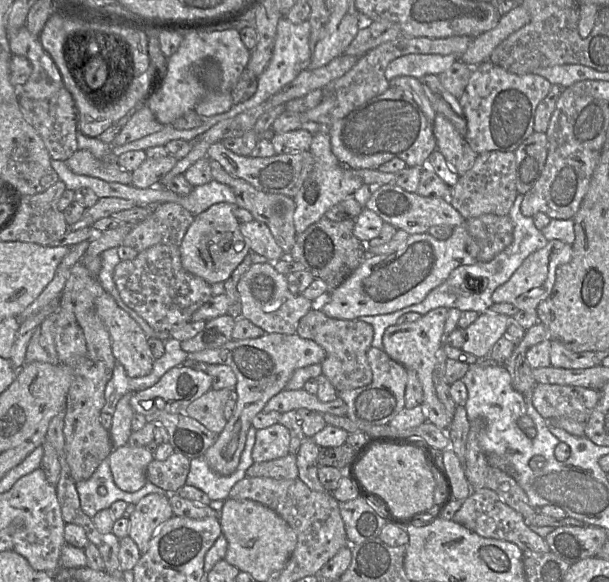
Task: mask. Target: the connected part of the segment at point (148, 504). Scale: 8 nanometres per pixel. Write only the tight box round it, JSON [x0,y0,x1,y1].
[128,493,173,554]

